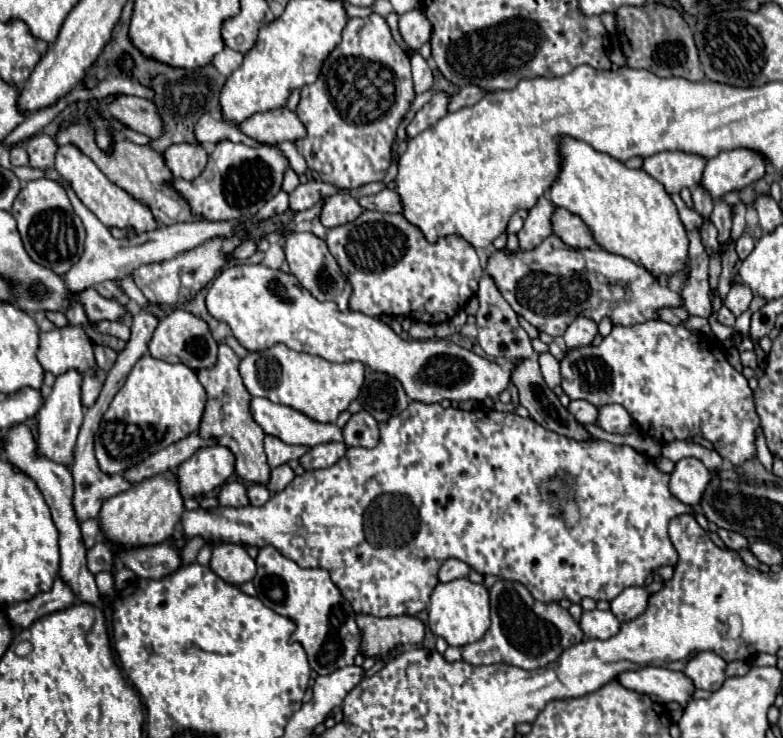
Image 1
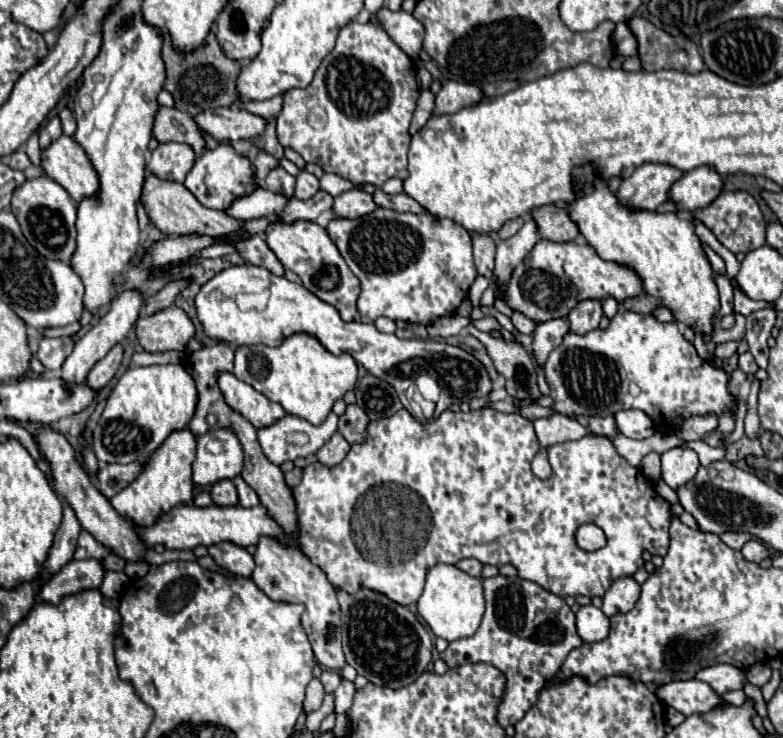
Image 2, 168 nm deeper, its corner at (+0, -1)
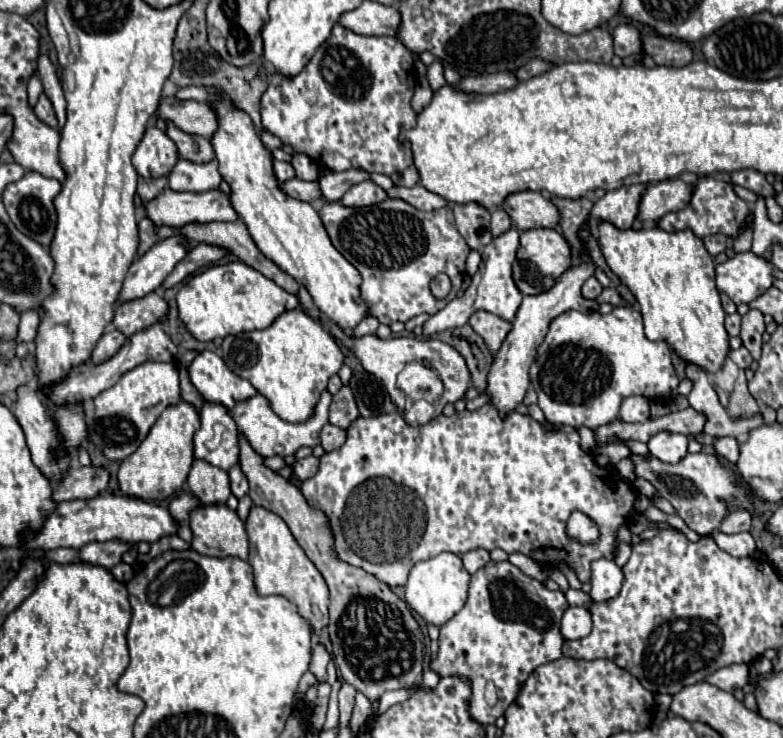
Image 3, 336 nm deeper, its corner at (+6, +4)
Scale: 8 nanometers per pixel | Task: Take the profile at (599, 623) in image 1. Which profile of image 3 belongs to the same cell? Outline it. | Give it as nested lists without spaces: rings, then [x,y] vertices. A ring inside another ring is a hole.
[[[568,607],[564,611],[560,625],[560,633],[564,639],[568,641],[582,639],[590,633],[590,629],[592,629],[592,617],[586,607]]]

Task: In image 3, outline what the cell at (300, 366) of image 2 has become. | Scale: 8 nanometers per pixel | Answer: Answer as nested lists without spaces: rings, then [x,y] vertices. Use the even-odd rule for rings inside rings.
[[[300,309],[284,311],[268,329],[224,337],[222,351],[222,359],[230,371],[248,379],[252,387],[270,401],[270,407],[290,423],[306,421],[312,415],[328,379],[336,375],[344,363],[344,355],[334,337]]]

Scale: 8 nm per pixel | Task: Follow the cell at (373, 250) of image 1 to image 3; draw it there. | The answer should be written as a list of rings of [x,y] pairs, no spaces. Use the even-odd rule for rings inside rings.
[[[386,199],[370,207],[346,207],[340,201],[326,201],[318,215],[332,245],[360,271],[362,299],[370,303],[370,313],[380,323],[406,323],[420,313],[434,315],[460,291],[470,247],[458,233],[450,207],[420,211],[402,199]],[[438,273],[446,273],[452,281],[452,291],[442,301],[436,301],[430,293],[430,281]]]

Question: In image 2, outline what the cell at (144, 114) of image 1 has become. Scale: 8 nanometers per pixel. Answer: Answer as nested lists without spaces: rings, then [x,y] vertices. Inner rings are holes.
[[[166,106],[158,108],[152,126],[152,136],[158,142],[184,142],[192,146],[198,156],[204,150],[204,138],[194,118],[176,108],[166,108]]]

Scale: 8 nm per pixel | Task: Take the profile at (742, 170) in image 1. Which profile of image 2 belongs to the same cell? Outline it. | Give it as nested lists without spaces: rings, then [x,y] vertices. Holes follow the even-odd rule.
[[[700,166],[696,170],[686,172],[672,186],[670,198],[676,202],[678,210],[684,206],[688,210],[696,210],[714,202],[722,186],[724,186],[724,180],[720,174],[716,174],[716,170],[712,170],[712,166]]]

